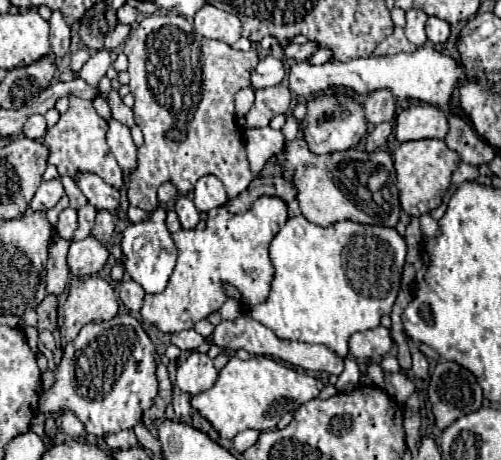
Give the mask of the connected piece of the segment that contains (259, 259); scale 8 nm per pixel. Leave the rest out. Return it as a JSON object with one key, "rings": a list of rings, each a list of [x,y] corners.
{"rings":[[[260,197],[246,213],[230,213],[226,207],[208,211],[206,229],[176,231],[172,239],[178,249],[178,261],[164,291],[158,295],[146,295],[140,315],[146,323],[152,323],[162,333],[176,333],[192,329],[200,319],[218,311],[228,299],[224,283],[236,287],[244,301],[260,303],[268,297],[270,281],[274,275],[268,245],[272,237],[286,223],[286,203],[276,197]]]}

